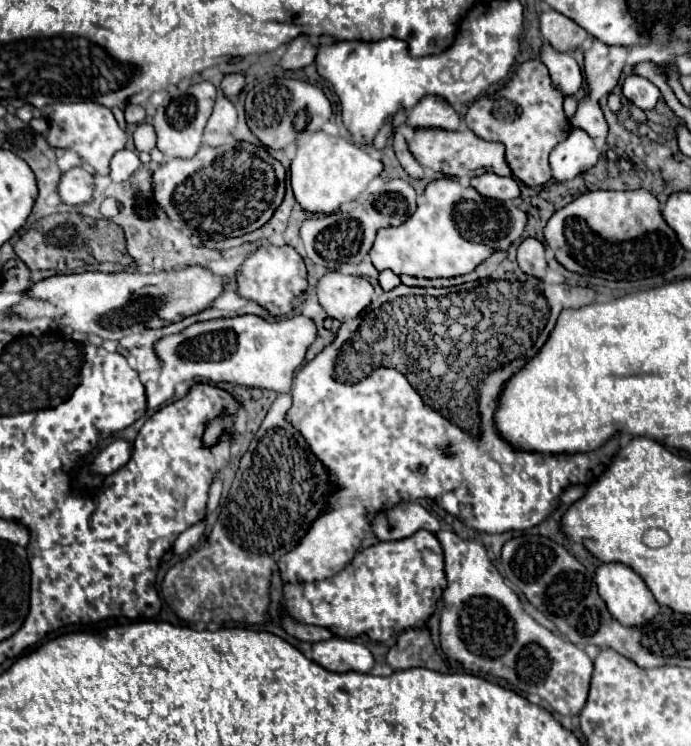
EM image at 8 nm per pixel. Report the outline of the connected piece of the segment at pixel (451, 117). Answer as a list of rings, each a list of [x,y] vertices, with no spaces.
[[[427,95],[409,111],[407,125],[411,129],[457,131],[459,129],[459,115],[453,111],[453,107],[443,97]]]

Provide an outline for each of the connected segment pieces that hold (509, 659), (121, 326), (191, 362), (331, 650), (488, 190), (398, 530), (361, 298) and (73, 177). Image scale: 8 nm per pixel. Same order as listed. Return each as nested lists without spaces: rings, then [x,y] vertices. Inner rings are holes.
[[[439,531],[437,539],[445,551],[445,575],[447,587],[443,591],[443,611],[441,611],[441,647],[447,653],[449,661],[457,661],[467,673],[473,675],[493,675],[505,679],[515,691],[523,695],[539,695],[543,701],[551,705],[559,715],[579,715],[585,707],[591,675],[593,675],[593,659],[585,653],[585,649],[553,635],[549,629],[541,627],[533,621],[521,607],[519,597],[503,583],[503,577],[489,561],[487,551],[481,543],[461,539],[453,531]]]
[[[185,267],[171,273],[69,273],[53,275],[37,281],[25,291],[25,299],[5,313],[5,319],[21,317],[27,321],[47,317],[63,327],[79,333],[95,333],[101,339],[119,341],[131,333],[141,333],[147,327],[165,327],[187,315],[203,311],[223,291],[229,279],[213,275],[205,267]],[[139,293],[139,299],[135,297]]]
[[[241,315],[233,319],[213,319],[187,327],[181,333],[169,335],[155,345],[155,353],[163,367],[153,383],[145,383],[147,407],[157,409],[173,399],[175,385],[201,379],[207,383],[237,383],[285,393],[291,389],[291,375],[303,363],[309,345],[315,341],[315,323],[305,315],[295,315],[283,321],[267,321],[257,315]]]
[[[331,637],[313,645],[313,661],[325,667],[327,671],[347,673],[359,671],[369,673],[375,665],[373,655],[363,644],[353,640]]]
[[[483,173],[479,177],[471,179],[471,185],[489,199],[515,199],[519,197],[519,185],[513,177],[497,177],[497,173]]]
[[[401,503],[381,515],[373,521],[373,533],[381,541],[397,541],[413,535],[419,529],[427,529],[431,533],[437,533],[441,529],[437,517],[433,517],[427,509],[423,509],[419,503]]]
[[[341,273],[323,275],[315,291],[325,313],[339,321],[357,317],[373,297],[373,285],[365,277]]]
[[[73,167],[61,175],[57,193],[65,205],[83,205],[93,197],[93,175],[83,167]]]

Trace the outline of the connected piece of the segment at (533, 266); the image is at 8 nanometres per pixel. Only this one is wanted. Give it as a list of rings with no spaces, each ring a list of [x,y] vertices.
[[[527,237],[521,241],[519,249],[517,249],[517,263],[521,267],[523,273],[533,275],[533,277],[545,277],[545,247],[541,241],[537,241],[535,237]]]

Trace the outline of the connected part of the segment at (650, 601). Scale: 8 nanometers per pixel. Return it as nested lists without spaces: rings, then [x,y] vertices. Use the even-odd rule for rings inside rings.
[[[603,563],[597,569],[597,589],[601,599],[607,603],[611,615],[623,625],[629,627],[645,625],[645,621],[651,621],[659,613],[659,603],[655,601],[653,593],[647,589],[643,579],[623,563]]]

